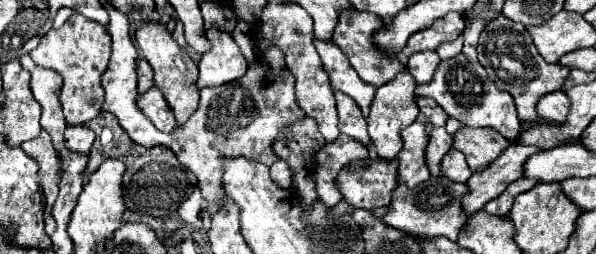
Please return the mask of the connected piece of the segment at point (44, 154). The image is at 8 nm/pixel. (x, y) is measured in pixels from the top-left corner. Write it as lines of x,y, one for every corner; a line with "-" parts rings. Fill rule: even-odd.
45,129
41,131
41,135
37,139
21,143
21,149
39,163
39,179
41,179
41,189
45,195
45,233
53,235
55,221
51,217
51,207
59,193
59,177
57,177
59,155
53,149
53,143

